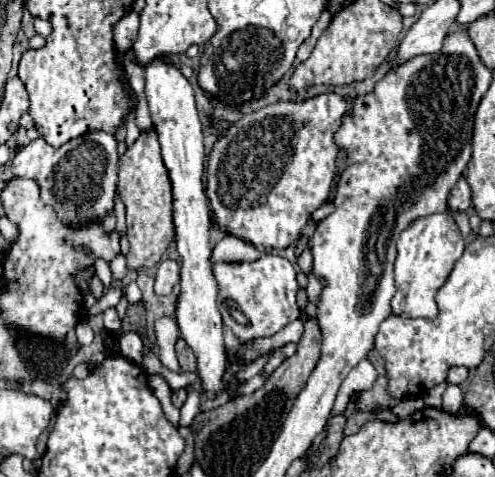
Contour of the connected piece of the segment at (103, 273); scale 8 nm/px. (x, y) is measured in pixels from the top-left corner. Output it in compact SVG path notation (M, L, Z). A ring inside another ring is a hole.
M96 258L96 260L94 260L94 270L96 270L96 274L100 276L100 280L102 280L106 286L112 284L112 276L110 276L110 268L108 268L108 262L106 262L106 260Z

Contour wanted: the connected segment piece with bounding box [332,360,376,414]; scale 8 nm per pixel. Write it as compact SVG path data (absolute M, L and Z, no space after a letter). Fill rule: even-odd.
M362 360L358 362L350 374L344 378L342 386L340 386L340 392L336 396L336 402L334 402L334 412L342 412L346 406L348 406L348 400L352 398L352 394L358 394L358 392L364 392L364 390L370 390L376 382L376 370L374 366L368 362L368 360Z

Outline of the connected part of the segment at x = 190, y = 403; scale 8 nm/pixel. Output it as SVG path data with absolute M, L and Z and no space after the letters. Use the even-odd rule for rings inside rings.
M190 392L186 404L180 408L180 422L178 422L178 426L190 426L190 422L198 414L198 402L200 402L200 394L198 392Z

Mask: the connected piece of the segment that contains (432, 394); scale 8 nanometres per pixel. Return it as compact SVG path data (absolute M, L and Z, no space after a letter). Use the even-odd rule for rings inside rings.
M442 382L442 384L434 386L430 392L426 392L426 396L424 396L424 402L426 402L426 406L432 406L432 408L441 409L442 394L444 394L446 386L448 386L448 382Z

